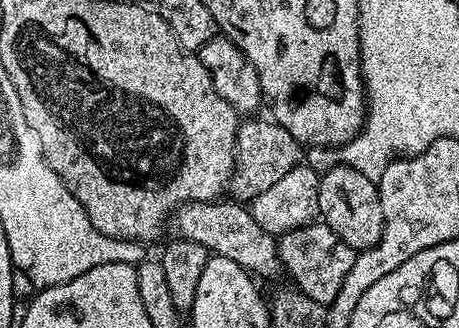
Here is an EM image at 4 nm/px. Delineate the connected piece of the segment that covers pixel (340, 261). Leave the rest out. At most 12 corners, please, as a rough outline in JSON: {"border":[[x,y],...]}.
{"border":[[324,222],[277,241],[292,283],[335,302],[357,252]]}

